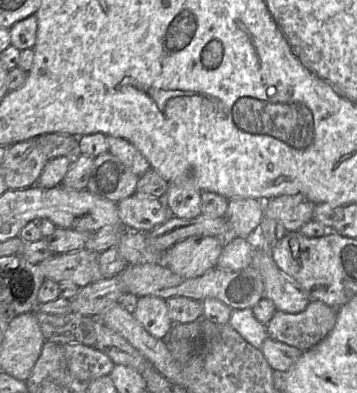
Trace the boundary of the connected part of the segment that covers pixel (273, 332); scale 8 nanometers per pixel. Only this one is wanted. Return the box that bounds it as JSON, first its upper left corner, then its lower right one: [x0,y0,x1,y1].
[267,301,339,352]

